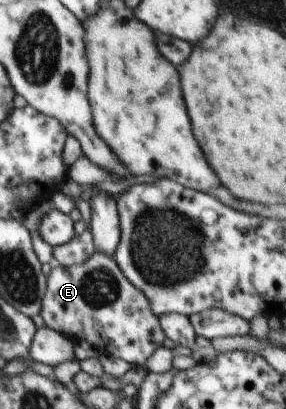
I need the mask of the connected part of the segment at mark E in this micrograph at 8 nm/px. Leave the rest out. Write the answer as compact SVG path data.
M95 251L90 259L87 259L83 264L73 265L70 267L64 267L57 264L53 264L51 269L51 274L47 278L47 291L43 297L42 306L41 306L41 316L45 321L45 325L55 329L60 333L64 333L74 344L80 343L80 340L88 342L94 349L101 351L102 354L113 355L114 357L120 357L124 361L128 361L132 367L142 367L147 362L147 359L164 343L167 335L162 329L159 317L152 311L152 308L149 304L149 299L139 290L134 287L133 283L130 283L126 276L122 273L120 266L117 264L117 261L114 259L114 256Z

